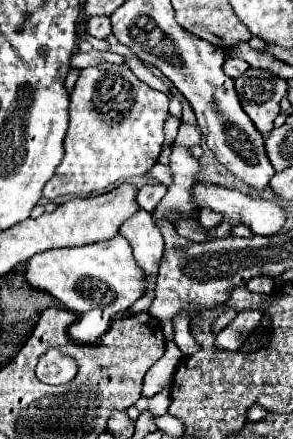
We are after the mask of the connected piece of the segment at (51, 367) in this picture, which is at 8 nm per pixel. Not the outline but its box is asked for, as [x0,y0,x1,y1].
[35,349,77,385]

